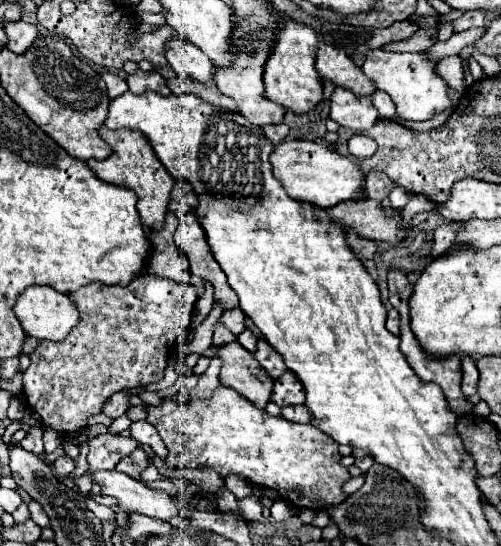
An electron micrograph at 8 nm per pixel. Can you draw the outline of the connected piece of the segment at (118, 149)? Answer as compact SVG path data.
M102 127L100 135L114 149L114 153L104 161L88 159L88 167L104 183L112 183L112 185L118 185L118 187L124 187L124 189L132 189L138 197L136 207L138 207L142 223L148 229L160 231L164 227L164 219L166 219L166 213L168 213L168 205L172 201L172 191L176 187L176 179L162 167L160 159L156 157L148 139L142 133L128 131L128 129L112 131L108 127Z

